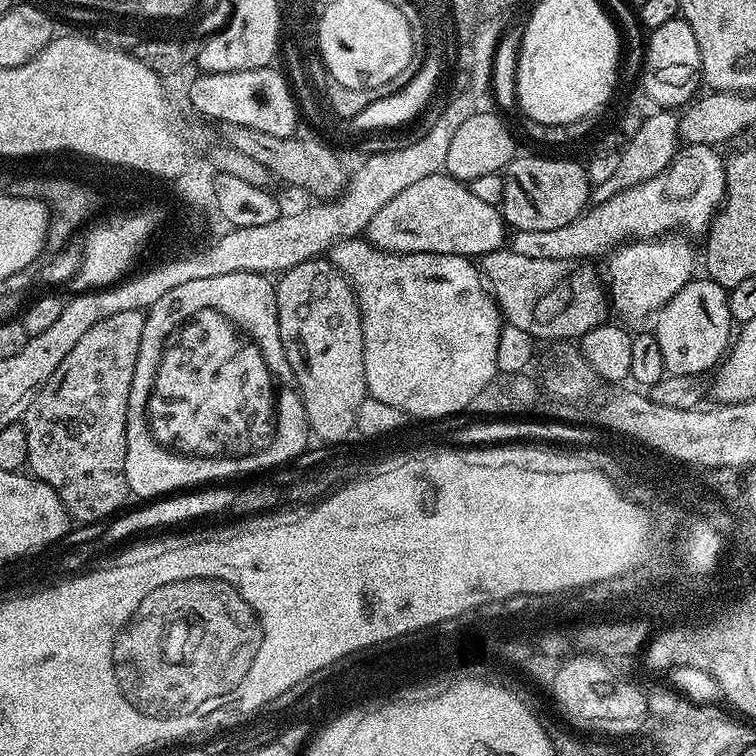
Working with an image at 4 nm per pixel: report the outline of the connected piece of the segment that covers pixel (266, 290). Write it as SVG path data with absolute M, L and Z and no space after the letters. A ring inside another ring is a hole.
M259 272L218 274L214 278L194 278L194 282L185 282L174 290L180 294L180 304L196 308L201 308L203 304L212 304L212 308L220 308L220 312L236 316L236 320L240 320L240 324L244 324L248 332L254 333L260 344L264 344L264 352L268 352L267 364L272 364L277 370L283 369L286 361L283 356L282 334L278 330L276 290L267 275Z

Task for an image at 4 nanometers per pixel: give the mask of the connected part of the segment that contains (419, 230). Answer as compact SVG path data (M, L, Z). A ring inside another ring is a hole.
M438 171L390 198L390 202L370 218L366 239L383 252L429 252L479 258L505 247L504 232L504 214L497 205L480 201L465 181Z

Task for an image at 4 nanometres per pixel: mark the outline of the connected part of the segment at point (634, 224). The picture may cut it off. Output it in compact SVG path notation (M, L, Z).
M689 144L681 147L675 158L662 170L638 186L630 186L609 200L593 203L574 222L558 226L558 230L526 230L511 237L511 251L526 258L558 258L587 261L588 256L611 253L633 238L659 238L665 234L684 232L707 233L721 204L726 186L725 157L719 156L710 144Z

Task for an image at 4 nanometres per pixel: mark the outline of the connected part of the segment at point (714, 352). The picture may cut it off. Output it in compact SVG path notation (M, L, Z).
M694 278L682 286L674 298L665 302L655 320L654 331L668 374L704 376L708 371L711 373L724 360L734 336L728 289L707 278Z

